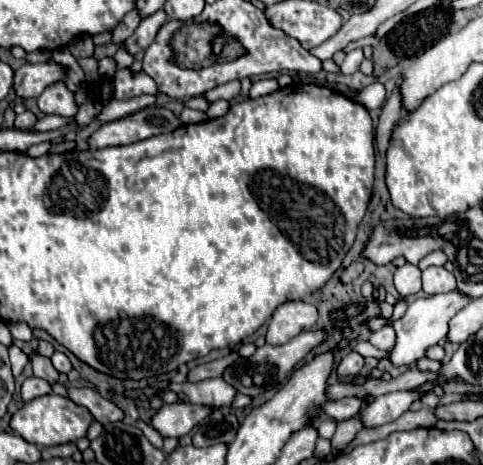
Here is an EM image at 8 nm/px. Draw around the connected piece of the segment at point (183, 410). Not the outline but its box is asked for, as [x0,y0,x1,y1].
[153,400,213,438]

